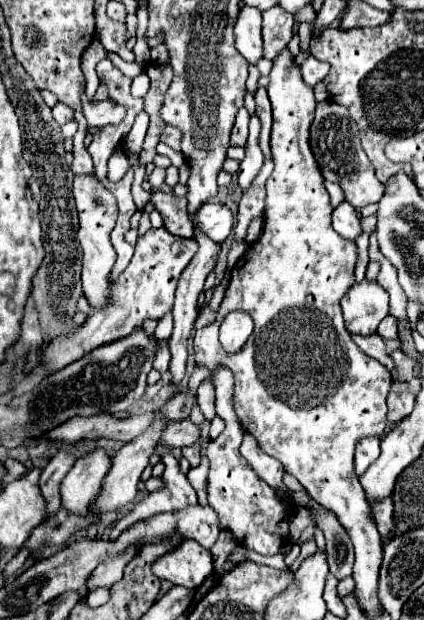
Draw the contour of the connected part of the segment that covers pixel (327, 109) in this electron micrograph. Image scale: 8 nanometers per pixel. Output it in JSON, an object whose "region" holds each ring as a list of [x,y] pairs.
{"region":[[[320,102],[316,106],[316,118],[312,122],[310,130],[310,146],[314,152],[314,158],[322,170],[322,176],[330,182],[338,182],[340,188],[344,190],[346,202],[352,204],[356,210],[378,202],[384,194],[384,184],[376,178],[374,166],[366,158],[362,146],[360,146],[360,136],[354,120],[348,114],[348,108],[332,102]]]}

